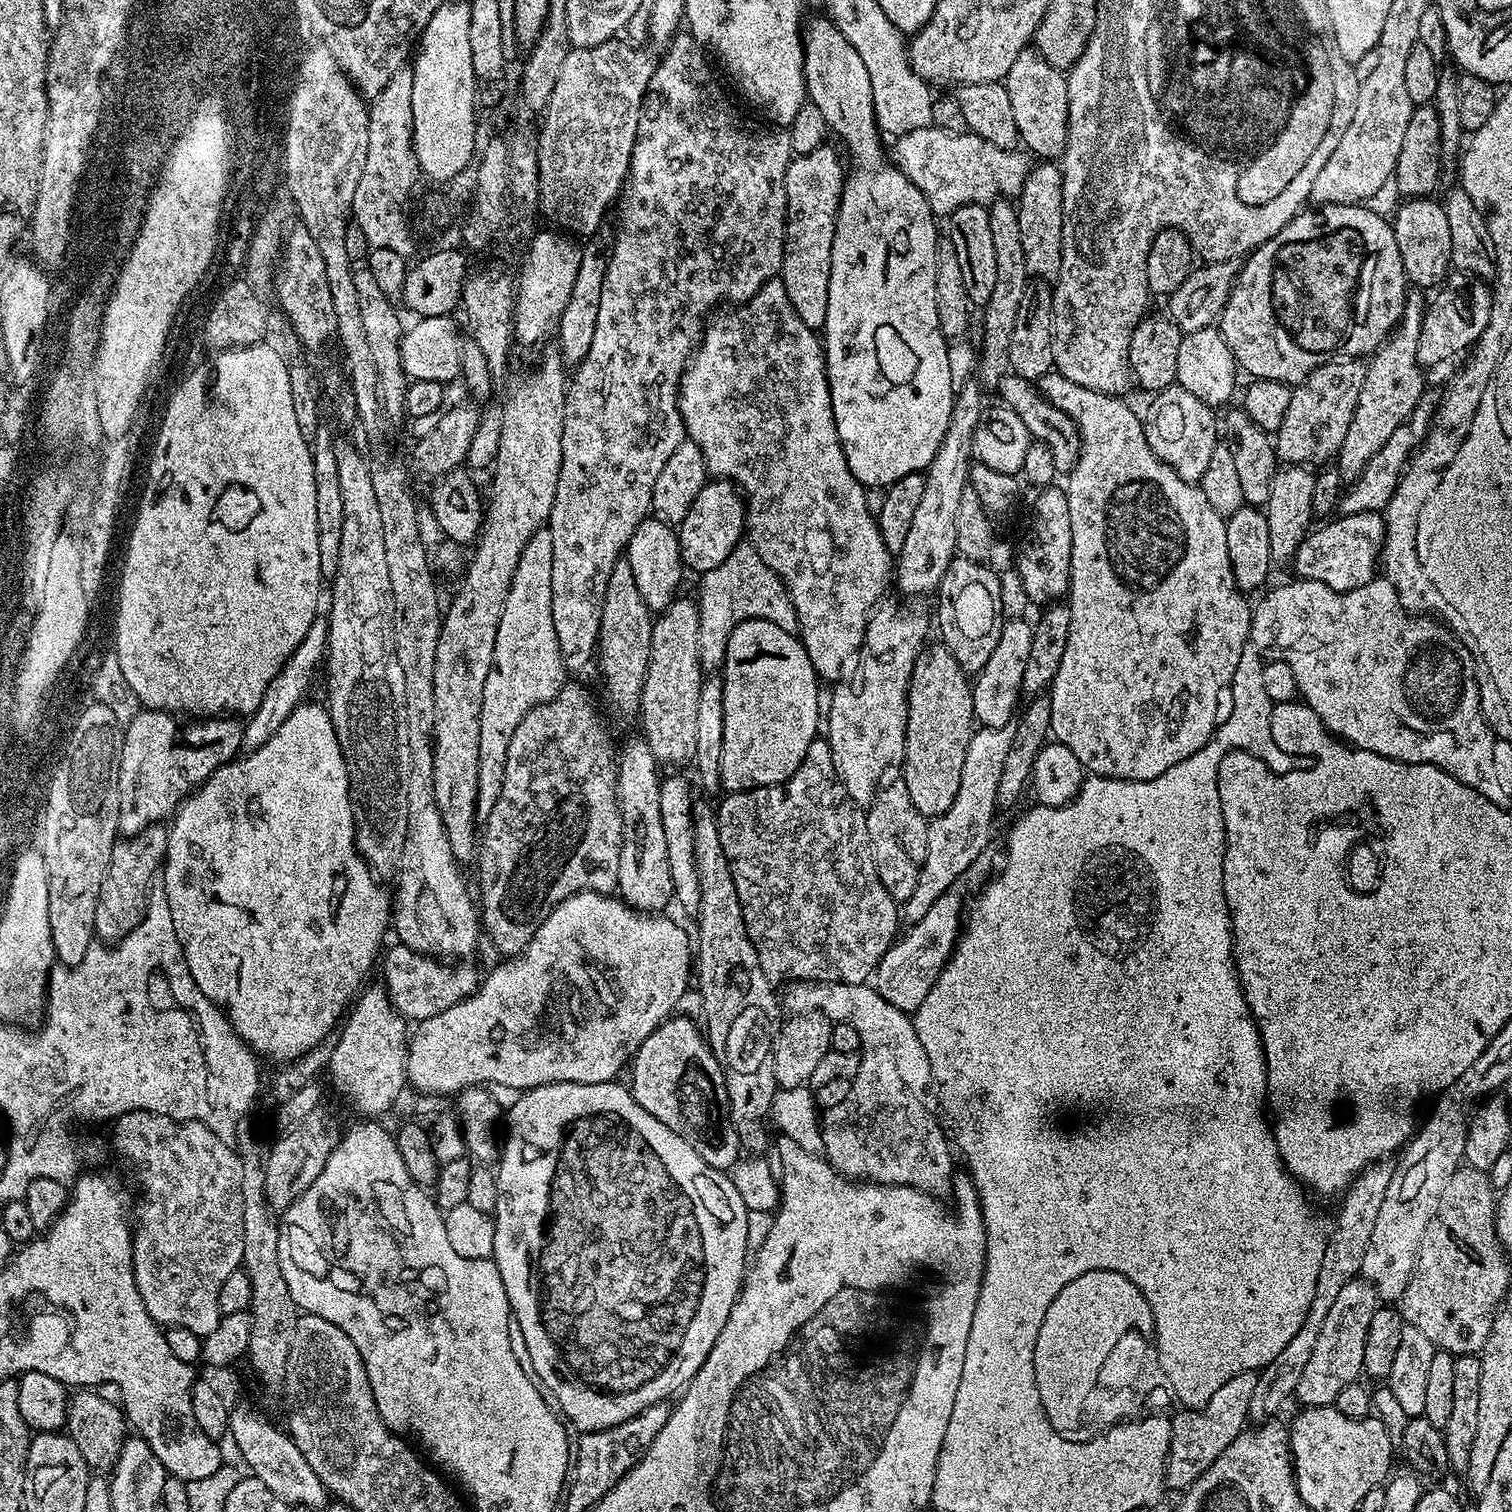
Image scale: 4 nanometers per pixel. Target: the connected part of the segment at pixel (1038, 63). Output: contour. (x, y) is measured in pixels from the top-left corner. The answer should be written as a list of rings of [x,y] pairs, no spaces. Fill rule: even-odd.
[[[1035,50],[1018,54],[1006,77],[1014,123],[1018,126],[1020,144],[1033,157],[1052,162],[1063,157],[1068,141],[1068,77],[1061,69],[1050,66]]]

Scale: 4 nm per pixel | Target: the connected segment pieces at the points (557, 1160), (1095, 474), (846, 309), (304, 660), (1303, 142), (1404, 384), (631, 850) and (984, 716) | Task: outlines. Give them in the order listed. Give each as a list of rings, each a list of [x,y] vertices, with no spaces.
[[[558,1082],[557,1084],[543,1084],[537,1088],[529,1088],[519,1093],[512,1108],[507,1109],[506,1118],[507,1116],[508,1133],[505,1136],[503,1133],[502,1151],[499,1153],[498,1167],[495,1169],[498,1202],[494,1213],[496,1225],[494,1226],[494,1250],[491,1259],[496,1261],[498,1270],[502,1274],[502,1286],[506,1286],[508,1307],[511,1315],[518,1322],[518,1326],[522,1326],[522,1335],[526,1337],[526,1350],[530,1350],[530,1362],[532,1363],[531,1371],[534,1373],[535,1379],[546,1389],[547,1395],[558,1398],[558,1406],[562,1406],[564,1411],[563,1419],[567,1423],[573,1424],[580,1433],[597,1432],[606,1430],[610,1426],[618,1426],[618,1422],[626,1422],[626,1418],[634,1418],[634,1414],[642,1414],[642,1410],[646,1410],[646,1406],[665,1403],[672,1398],[668,1396],[674,1395],[673,1397],[675,1397],[681,1389],[692,1383],[702,1362],[706,1362],[722,1326],[726,1326],[726,1318],[730,1318],[730,1310],[740,1296],[740,1290],[744,1283],[746,1261],[750,1256],[746,1232],[746,1218],[749,1210],[742,1202],[742,1194],[738,1194],[738,1190],[734,1190],[734,1182],[727,1171],[710,1166],[705,1160],[699,1159],[696,1151],[682,1137],[674,1134],[674,1130],[670,1130],[670,1126],[658,1122],[658,1118],[654,1118],[654,1114],[646,1114],[646,1110],[642,1110],[642,1106],[638,1106],[638,1102],[632,1097],[631,1091],[625,1085],[623,1088],[620,1082],[606,1084]]]
[[[1047,372],[1038,381],[1040,393],[1049,400],[1054,406],[1058,406],[1058,410],[1062,410],[1071,418],[1078,431],[1080,431],[1080,457],[1078,462],[1072,467],[1072,471],[1067,473],[1066,493],[1068,495],[1069,512],[1070,512],[1070,535],[1073,538],[1072,557],[1070,558],[1071,580],[1069,582],[1068,597],[1066,603],[1070,610],[1070,638],[1066,641],[1066,650],[1062,654],[1062,666],[1058,666],[1058,674],[1053,678],[1050,685],[1050,695],[1052,697],[1052,731],[1051,735],[1055,737],[1059,743],[1064,744],[1074,753],[1074,758],[1078,758],[1078,762],[1085,770],[1085,773],[1094,776],[1105,776],[1111,780],[1153,780],[1158,778],[1158,774],[1166,774],[1166,770],[1170,770],[1170,766],[1178,766],[1178,762],[1182,762],[1186,758],[1190,758],[1190,754],[1194,754],[1198,750],[1202,750],[1202,746],[1206,746],[1208,741],[1212,739],[1212,733],[1218,727],[1218,717],[1220,712],[1220,691],[1227,689],[1231,685],[1234,678],[1234,670],[1238,666],[1238,658],[1242,658],[1242,650],[1249,643],[1252,634],[1252,609],[1253,605],[1248,604],[1249,597],[1240,591],[1240,588],[1234,582],[1234,572],[1230,570],[1230,554],[1226,554],[1226,520],[1214,510],[1214,506],[1210,506],[1210,502],[1206,502],[1206,494],[1200,489],[1199,484],[1191,484],[1190,482],[1182,482],[1182,478],[1178,478],[1178,474],[1174,474],[1174,470],[1170,470],[1170,466],[1166,466],[1156,457],[1150,450],[1150,442],[1146,442],[1146,434],[1144,433],[1143,419],[1135,412],[1130,405],[1120,396],[1111,396],[1105,392],[1098,390],[1090,390],[1086,386],[1078,386],[1078,382],[1070,382],[1070,378],[1066,378],[1061,372]]]
[[[860,148],[856,152],[856,164],[860,168],[851,169],[850,175],[844,181],[844,193],[840,195],[840,209],[836,215],[834,230],[834,250],[830,254],[830,303],[826,305],[826,322],[822,329],[824,345],[824,361],[828,371],[830,398],[834,410],[834,422],[838,430],[838,438],[842,450],[846,454],[846,462],[865,489],[887,489],[889,484],[898,482],[898,478],[906,478],[906,474],[923,473],[929,462],[938,454],[938,446],[942,446],[942,438],[946,438],[946,426],[950,426],[954,385],[950,382],[950,358],[948,357],[949,341],[945,339],[939,328],[937,307],[935,305],[935,252],[938,241],[936,234],[937,221],[932,215],[930,206],[906,178],[899,168],[889,166],[872,148]]]
[[[318,618],[310,626],[310,630],[306,630],[306,638],[302,638],[302,642],[298,642],[294,654],[290,654],[290,658],[284,663],[282,670],[274,678],[274,682],[270,682],[266,694],[262,694],[262,702],[258,706],[258,710],[254,710],[247,717],[244,726],[245,749],[251,750],[265,744],[278,730],[278,726],[282,726],[282,722],[307,697],[304,695],[307,694],[308,686],[316,674],[316,666],[325,661],[327,650],[328,621],[324,618]]]
[[[1320,48],[1312,50],[1312,85],[1308,88],[1307,96],[1296,105],[1296,110],[1292,114],[1288,128],[1280,137],[1279,144],[1271,151],[1265,151],[1264,156],[1251,167],[1242,170],[1238,178],[1237,194],[1242,202],[1250,206],[1261,206],[1268,202],[1270,198],[1282,194],[1282,190],[1295,185],[1294,178],[1298,175],[1299,168],[1306,163],[1310,154],[1318,148],[1318,142],[1326,135],[1326,126],[1330,124],[1330,113],[1334,110],[1334,96],[1332,94],[1332,79],[1329,75],[1328,62],[1324,52]]]
[[[1409,295],[1405,299],[1404,309],[1396,328],[1388,335],[1387,340],[1371,353],[1370,359],[1367,361],[1368,369],[1366,378],[1362,382],[1362,394],[1358,394],[1358,406],[1354,406],[1354,418],[1350,418],[1350,430],[1346,430],[1346,438],[1342,438],[1342,446],[1338,453],[1338,467],[1340,475],[1345,481],[1351,482],[1358,479],[1366,462],[1370,462],[1370,458],[1374,458],[1374,454],[1378,454],[1378,450],[1382,450],[1382,446],[1386,446],[1390,434],[1394,434],[1394,430],[1398,430],[1398,426],[1402,426],[1402,422],[1408,420],[1418,406],[1420,397],[1425,395],[1424,375],[1426,372],[1418,362],[1418,334],[1422,334],[1422,318],[1425,307],[1425,297]]]
[[[643,738],[628,740],[618,756],[616,797],[620,799],[620,817],[624,823],[624,841],[618,862],[619,899],[637,912],[660,914],[674,900],[674,882],[670,878],[670,862],[666,854],[666,830],[662,830],[660,793],[661,773],[650,746]]]
[[[1005,619],[998,634],[998,646],[990,653],[986,666],[975,673],[972,685],[972,715],[982,728],[1007,728],[1013,723],[1021,703],[1020,687],[1026,670],[1026,657],[1030,655],[1032,624],[1027,619]]]

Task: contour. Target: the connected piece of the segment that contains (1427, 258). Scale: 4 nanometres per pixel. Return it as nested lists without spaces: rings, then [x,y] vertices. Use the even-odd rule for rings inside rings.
[[[1436,198],[1405,199],[1396,208],[1390,223],[1398,242],[1398,254],[1402,254],[1405,281],[1429,290],[1443,284],[1451,265],[1450,225],[1443,203]]]

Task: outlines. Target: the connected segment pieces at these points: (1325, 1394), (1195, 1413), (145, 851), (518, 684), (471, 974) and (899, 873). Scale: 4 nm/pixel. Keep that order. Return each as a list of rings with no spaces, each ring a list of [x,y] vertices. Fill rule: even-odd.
[[[1363,1278],[1346,1282],[1338,1293],[1338,1298],[1322,1322],[1318,1342],[1314,1342],[1314,1351],[1306,1361],[1306,1370],[1298,1378],[1295,1399],[1301,1405],[1310,1408],[1327,1408],[1335,1405],[1342,1386],[1350,1386],[1361,1379],[1364,1370],[1362,1350],[1366,1350],[1366,1330],[1370,1330],[1370,1318],[1374,1318],[1378,1307],[1375,1288]]]
[[[1256,1372],[1234,1374],[1230,1382],[1226,1382],[1219,1390],[1214,1390],[1214,1398],[1210,1398],[1204,1408],[1180,1410],[1176,1417],[1174,1415],[1171,1417],[1172,1437],[1168,1447],[1168,1457],[1164,1463],[1164,1482],[1169,1489],[1183,1490],[1190,1487],[1203,1472],[1210,1470],[1210,1466],[1214,1466],[1218,1454],[1222,1454],[1222,1450],[1226,1450],[1226,1446],[1230,1446],[1230,1442],[1234,1442],[1234,1438],[1238,1438],[1241,1432],[1245,1431],[1249,1423],[1250,1397],[1254,1394],[1254,1386],[1257,1382]]]
[[[163,823],[151,824],[149,828],[143,828],[138,834],[117,839],[110,854],[110,866],[106,866],[106,874],[102,878],[102,890],[98,890],[98,907],[94,910],[96,936],[101,941],[118,941],[127,932],[140,925],[144,911],[148,908],[148,894],[152,891],[152,880],[161,871],[167,845],[168,828]]]
[[[526,554],[520,559],[516,577],[512,579],[512,588],[504,603],[502,622],[498,626],[498,634],[494,642],[494,662],[486,678],[486,686],[482,690],[482,718],[478,742],[478,798],[476,799],[476,815],[480,818],[488,817],[490,810],[494,810],[494,802],[498,802],[498,794],[502,794],[502,778],[506,774],[506,754],[510,750],[510,738],[514,738],[514,730],[518,730],[518,722],[522,722],[522,718],[526,718],[526,714],[530,714],[534,706],[554,699],[566,683],[564,659],[558,650],[558,638],[554,634],[550,594],[551,565],[551,555],[536,557]]]
[[[393,943],[393,948],[383,953],[384,981],[383,987],[392,999],[392,1005],[400,1011],[401,1016],[409,1022],[419,1022],[434,1018],[450,1006],[473,996],[478,987],[478,975],[468,962],[445,962],[435,956],[423,956],[421,952],[410,950],[404,944]]]
[[[903,782],[887,784],[877,791],[866,809],[868,836],[872,840],[874,866],[882,886],[886,886],[886,894],[890,894],[894,901],[903,902],[914,894],[922,862],[926,862],[928,820],[920,813],[918,806],[910,802],[910,794]]]

